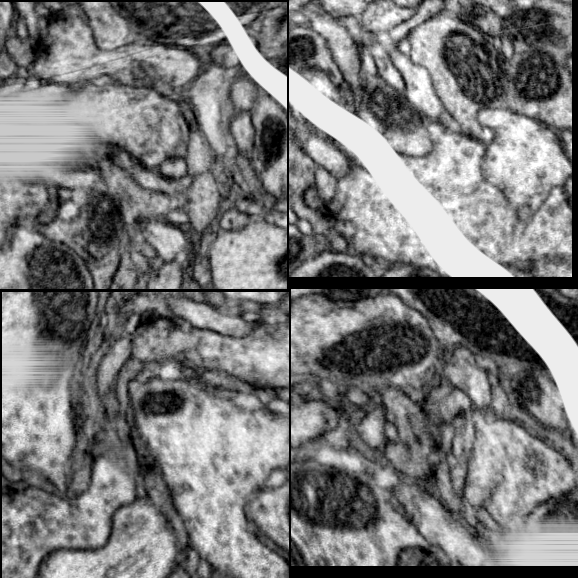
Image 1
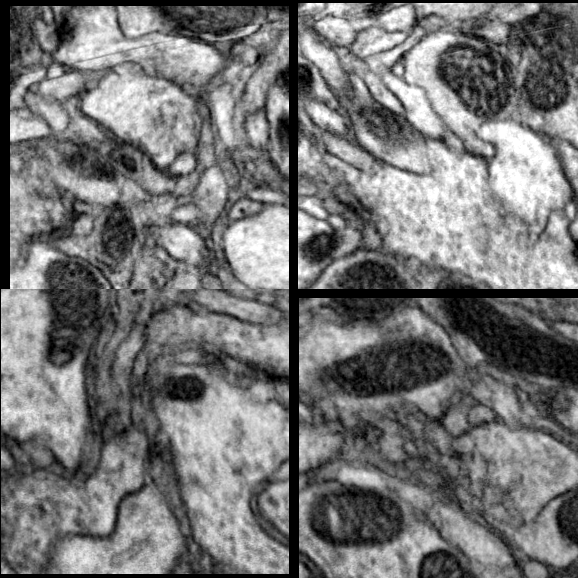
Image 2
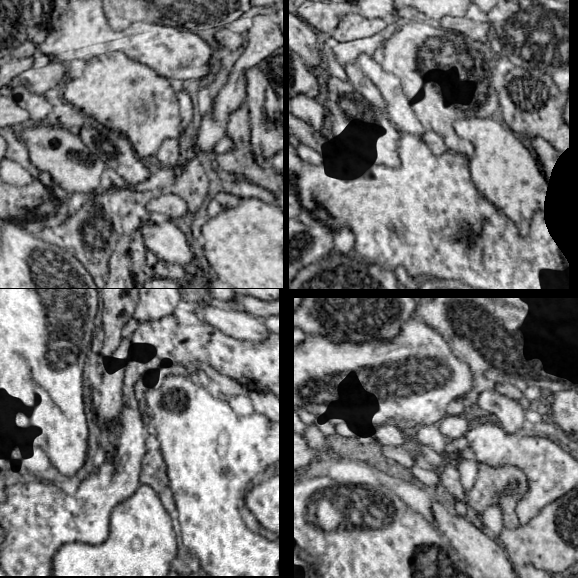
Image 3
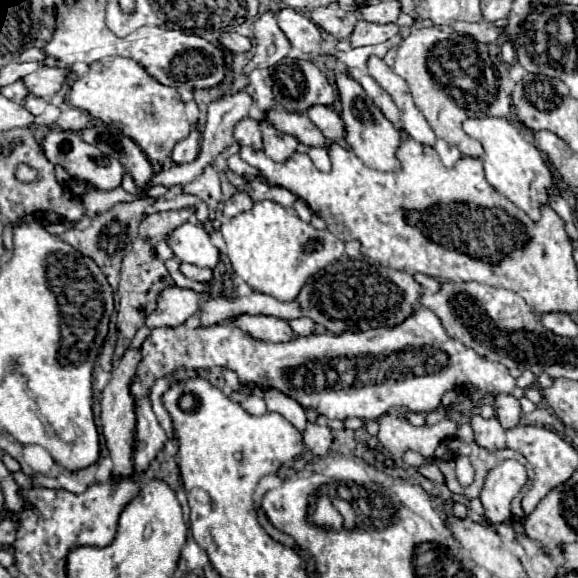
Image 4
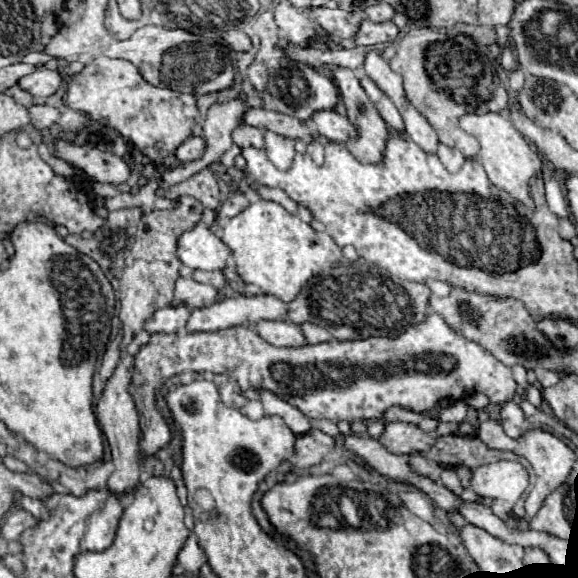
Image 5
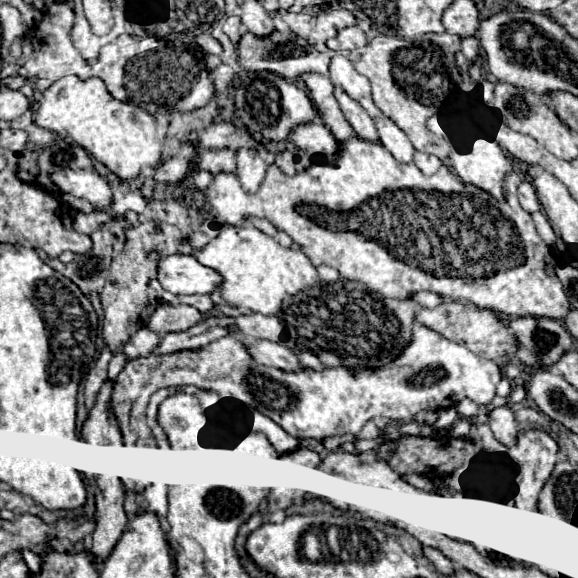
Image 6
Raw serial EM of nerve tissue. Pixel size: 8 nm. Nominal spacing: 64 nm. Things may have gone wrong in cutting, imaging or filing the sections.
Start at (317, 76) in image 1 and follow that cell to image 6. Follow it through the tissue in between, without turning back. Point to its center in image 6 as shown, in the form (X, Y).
(317, 139)

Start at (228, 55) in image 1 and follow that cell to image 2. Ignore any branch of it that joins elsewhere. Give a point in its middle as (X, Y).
(249, 56)

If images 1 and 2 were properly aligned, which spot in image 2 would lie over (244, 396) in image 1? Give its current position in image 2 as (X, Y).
(262, 384)

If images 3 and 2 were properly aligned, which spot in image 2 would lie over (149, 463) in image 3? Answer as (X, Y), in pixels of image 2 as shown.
(159, 456)

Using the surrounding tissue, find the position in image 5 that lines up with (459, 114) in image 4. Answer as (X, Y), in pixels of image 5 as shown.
(459, 114)

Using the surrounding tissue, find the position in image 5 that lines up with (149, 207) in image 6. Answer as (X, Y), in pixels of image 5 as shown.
(176, 183)

